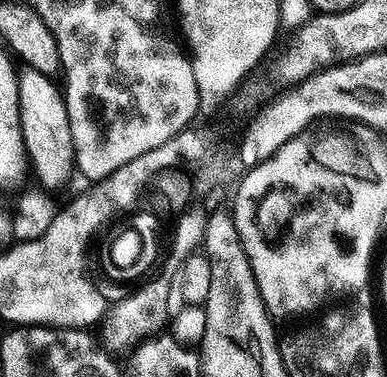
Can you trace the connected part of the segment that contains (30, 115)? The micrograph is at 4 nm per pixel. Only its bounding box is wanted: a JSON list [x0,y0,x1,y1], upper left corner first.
[18,67,75,190]

